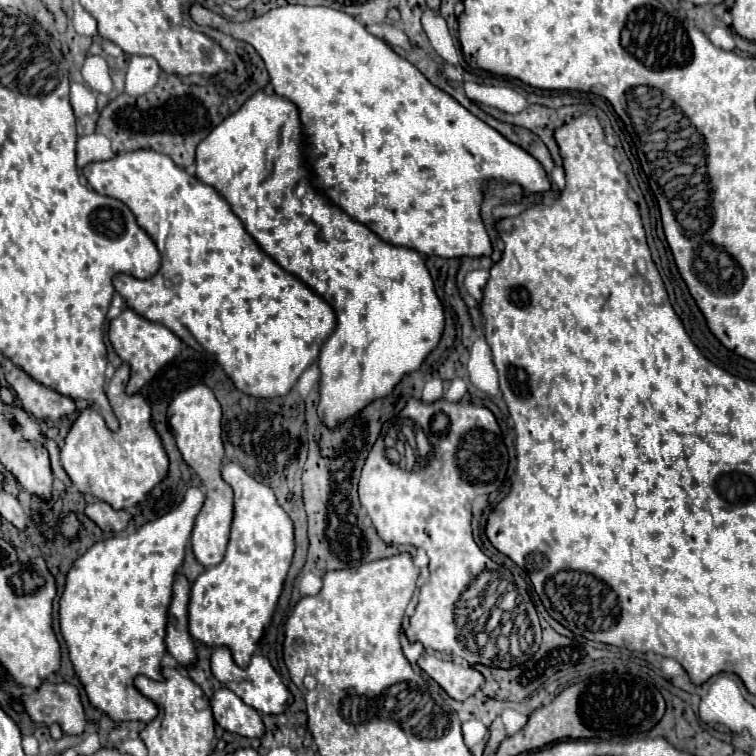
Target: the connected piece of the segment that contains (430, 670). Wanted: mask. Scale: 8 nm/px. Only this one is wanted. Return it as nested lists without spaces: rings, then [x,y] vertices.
[[[428,652],[418,658],[418,666],[430,678],[434,678],[454,700],[470,698],[484,684],[484,676],[476,668],[464,668],[454,662],[444,662]]]

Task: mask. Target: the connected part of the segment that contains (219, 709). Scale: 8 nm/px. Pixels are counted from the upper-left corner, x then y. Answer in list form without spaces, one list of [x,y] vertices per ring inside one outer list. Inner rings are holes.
[[[216,690],[210,700],[210,706],[214,712],[214,720],[224,730],[246,738],[260,738],[264,734],[260,714],[252,706],[246,706],[232,690]]]

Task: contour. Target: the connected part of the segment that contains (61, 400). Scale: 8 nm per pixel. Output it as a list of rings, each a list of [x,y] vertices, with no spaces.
[[[10,360],[2,364],[4,374],[12,390],[16,392],[22,408],[32,414],[38,420],[60,420],[64,416],[70,416],[76,410],[76,404],[72,398],[62,396],[38,382],[34,382],[26,372],[16,368]]]

